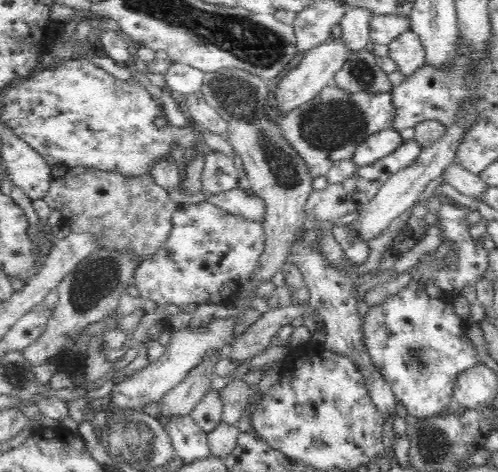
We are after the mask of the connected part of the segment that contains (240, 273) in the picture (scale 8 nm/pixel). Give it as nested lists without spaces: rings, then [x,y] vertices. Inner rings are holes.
[[[210,200],[180,205],[172,217],[172,234],[156,257],[142,262],[133,274],[139,296],[160,305],[230,302],[260,263],[266,248],[265,228],[224,210]]]

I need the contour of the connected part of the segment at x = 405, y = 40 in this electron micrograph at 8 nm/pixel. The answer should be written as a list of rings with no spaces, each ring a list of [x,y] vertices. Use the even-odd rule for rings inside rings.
[[[412,29],[400,31],[387,46],[390,49],[388,57],[405,78],[415,76],[426,65],[425,47]]]

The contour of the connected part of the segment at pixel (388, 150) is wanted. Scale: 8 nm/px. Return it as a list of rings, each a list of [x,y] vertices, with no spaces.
[[[390,128],[376,131],[356,145],[349,160],[356,169],[370,166],[388,154],[392,154],[402,141],[399,133]]]

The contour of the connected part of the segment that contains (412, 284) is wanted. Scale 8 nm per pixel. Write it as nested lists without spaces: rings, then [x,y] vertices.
[[[412,280],[400,292],[386,296],[382,302],[372,304],[366,309],[366,315],[359,318],[361,344],[367,354],[369,366],[387,382],[398,402],[406,408],[411,420],[432,417],[453,404],[453,388],[460,374],[482,366],[478,346],[468,336],[470,321],[464,320],[456,311],[454,303],[444,298],[432,298],[426,293],[424,285]]]

